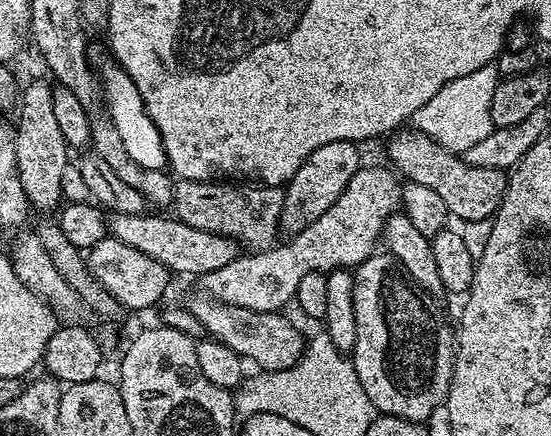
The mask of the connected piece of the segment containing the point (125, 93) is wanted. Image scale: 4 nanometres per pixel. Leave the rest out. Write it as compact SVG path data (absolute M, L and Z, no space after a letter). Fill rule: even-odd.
M93 51L90 62L97 72L100 88L104 90L104 99L102 100L105 110L114 124L118 136L121 137L122 146L126 149L130 160L146 171L163 171L167 167L165 146L162 144L161 134L158 132L157 126L153 124L145 111L144 102L133 78L109 55L105 54L104 56L100 52Z

